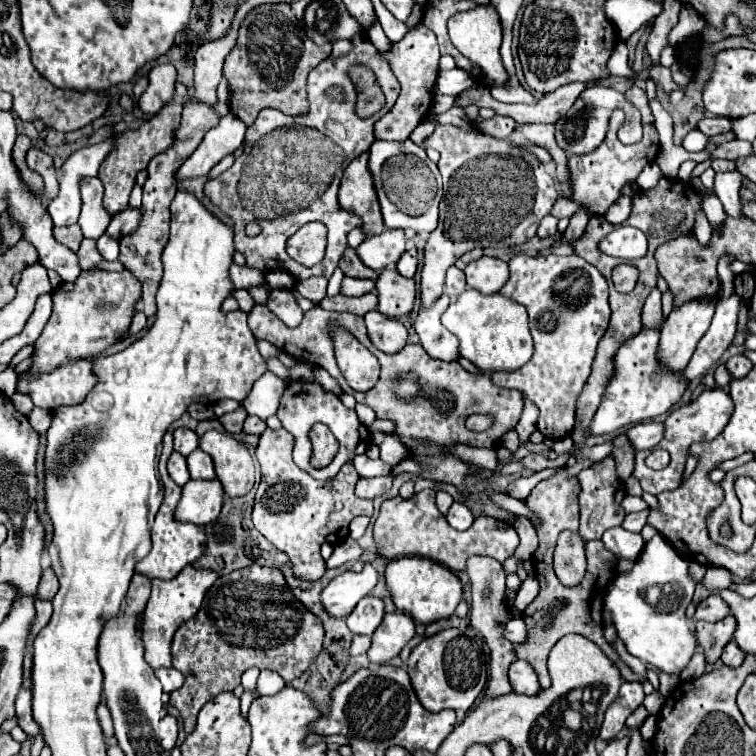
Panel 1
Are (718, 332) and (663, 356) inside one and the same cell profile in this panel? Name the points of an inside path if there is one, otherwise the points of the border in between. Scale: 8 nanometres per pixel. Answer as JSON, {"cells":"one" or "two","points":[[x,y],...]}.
{"cells":"two","points":[[680,372],[689,365],[699,340],[707,333],[715,315],[716,300]]}

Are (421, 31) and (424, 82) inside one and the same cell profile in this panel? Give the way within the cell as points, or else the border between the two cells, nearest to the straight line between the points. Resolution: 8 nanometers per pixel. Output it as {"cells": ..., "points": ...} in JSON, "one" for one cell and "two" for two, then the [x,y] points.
{"cells":"one","points":[[416,58]]}

